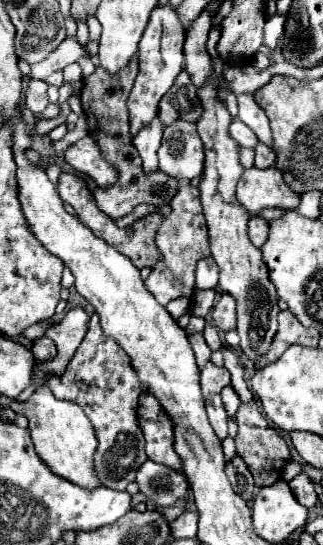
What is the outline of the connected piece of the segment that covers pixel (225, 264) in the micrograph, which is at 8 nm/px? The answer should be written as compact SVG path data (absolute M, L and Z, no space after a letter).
M211 75L209 83L197 91L203 103L203 115L197 121L197 133L205 143L205 177L199 185L199 191L209 229L211 255L219 265L219 287L237 301L237 333L241 337L239 351L255 363L259 357L267 355L269 345L277 333L279 307L261 249L251 245L247 239L249 211L235 197L235 185L243 173L243 167L239 163L239 145L229 137L229 125L233 117L229 115L227 107L217 101L217 89L219 81Z

